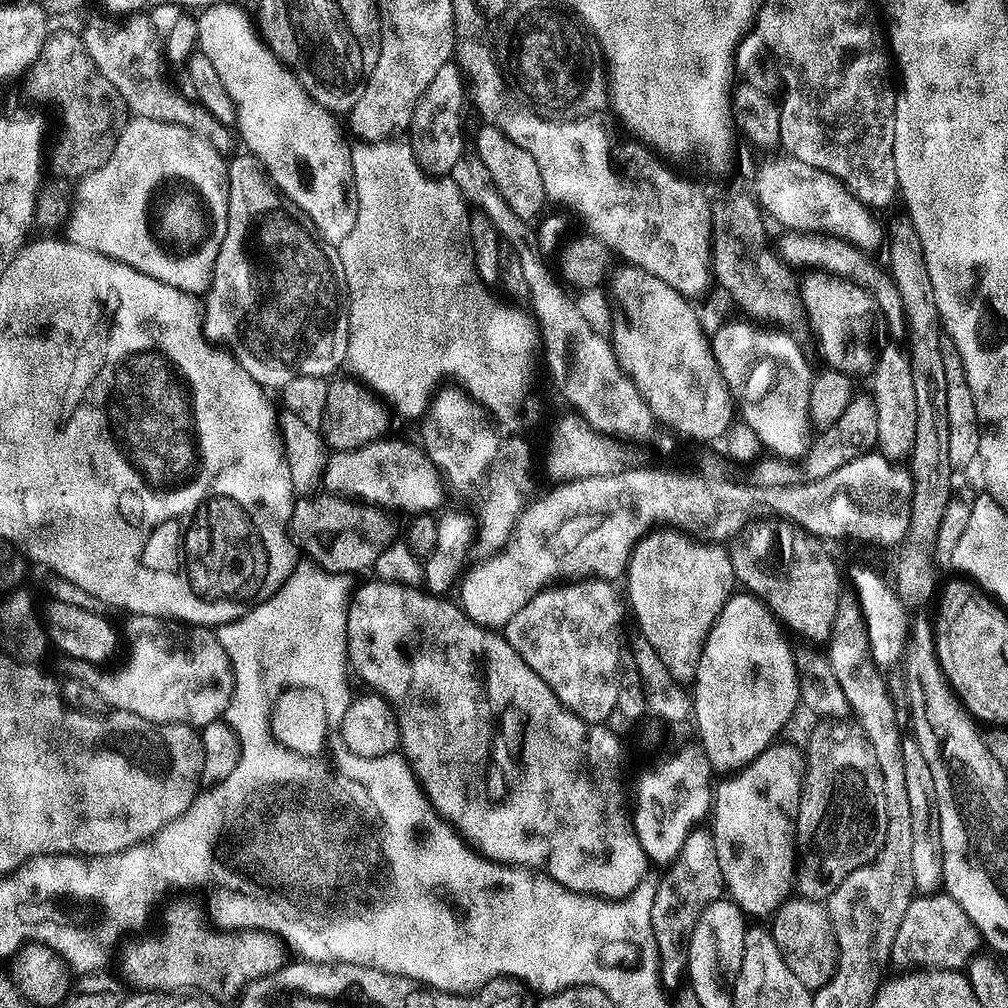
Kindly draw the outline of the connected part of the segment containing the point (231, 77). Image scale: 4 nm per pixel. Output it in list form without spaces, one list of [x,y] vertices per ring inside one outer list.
[[[218,4],[217,10],[212,16],[211,9],[203,9],[197,17],[202,30],[212,31],[201,35],[198,51],[214,62],[222,86],[226,86],[234,102],[235,127],[243,147],[245,144],[248,147],[245,149],[259,158],[279,195],[285,201],[293,200],[312,219],[311,227],[317,233],[320,231],[333,242],[344,240],[346,234],[354,230],[356,217],[354,196],[350,191],[353,187],[352,149],[349,141],[344,141],[345,129],[342,124],[340,129],[336,121],[339,119],[333,113],[314,102],[291,68],[272,52],[253,17],[251,20],[236,4]]]

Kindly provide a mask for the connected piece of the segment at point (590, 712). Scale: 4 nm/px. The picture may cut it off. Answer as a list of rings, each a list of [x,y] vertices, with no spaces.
[[[593,579],[546,588],[526,602],[502,629],[526,666],[587,724],[604,724],[616,712],[622,600],[612,588],[609,581]]]

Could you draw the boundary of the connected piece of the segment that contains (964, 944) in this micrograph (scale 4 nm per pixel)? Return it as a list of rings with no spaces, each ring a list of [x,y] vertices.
[[[920,894],[906,906],[906,915],[902,917],[902,926],[894,937],[891,963],[901,964],[904,970],[919,968],[963,969],[973,956],[982,948],[982,937],[974,922],[946,894]]]

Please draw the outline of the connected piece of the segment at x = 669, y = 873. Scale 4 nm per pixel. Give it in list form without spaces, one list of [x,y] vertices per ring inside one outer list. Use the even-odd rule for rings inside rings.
[[[696,826],[682,842],[682,850],[663,869],[654,894],[652,929],[654,942],[660,951],[660,982],[665,986],[679,985],[688,970],[688,947],[698,918],[714,901],[725,895],[722,870],[718,866],[718,850],[707,827]]]

